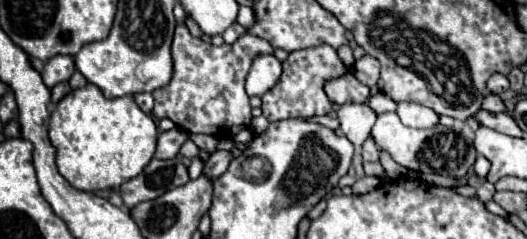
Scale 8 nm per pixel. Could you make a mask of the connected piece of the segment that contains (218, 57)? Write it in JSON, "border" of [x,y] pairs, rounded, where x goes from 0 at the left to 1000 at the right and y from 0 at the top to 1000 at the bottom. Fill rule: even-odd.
{"border":[[[336,96],[328,146],[328,331],[290,381],[290,490],[321,490],[355,556],[393,556],[412,582],[442,582],[457,540],[476,523],[476,439],[465,389],[465,322],[476,255],[491,222],[518,222],[518,197],[476,138],[461,138],[454,172],[419,197],[366,155],[347,96]]]}

